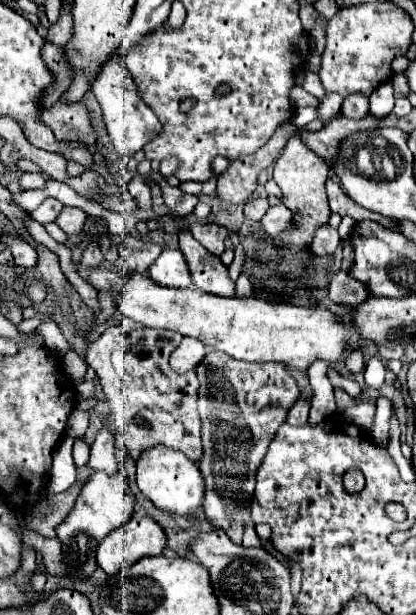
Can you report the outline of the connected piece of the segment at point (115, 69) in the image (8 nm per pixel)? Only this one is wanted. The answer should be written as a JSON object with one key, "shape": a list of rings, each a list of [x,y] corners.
{"shape":[[[118,49],[116,57],[112,57],[112,61],[108,61],[104,65],[100,77],[96,77],[96,85],[92,85],[92,93],[96,95],[96,99],[102,107],[104,123],[106,123],[106,129],[108,129],[116,155],[134,157],[134,153],[138,153],[160,131],[160,121],[140,101],[136,87],[132,85],[132,77],[128,77],[128,73],[124,73],[124,65],[120,65],[120,57],[124,57],[124,53],[126,53],[124,49]]]}

